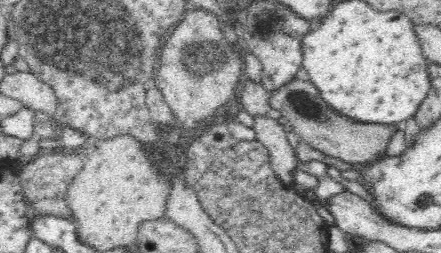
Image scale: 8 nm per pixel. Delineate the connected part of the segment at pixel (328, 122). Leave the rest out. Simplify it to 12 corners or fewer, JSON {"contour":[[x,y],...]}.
{"contour":[[302,74],[269,108],[313,149],[351,164],[385,154],[400,127],[351,122]]}

